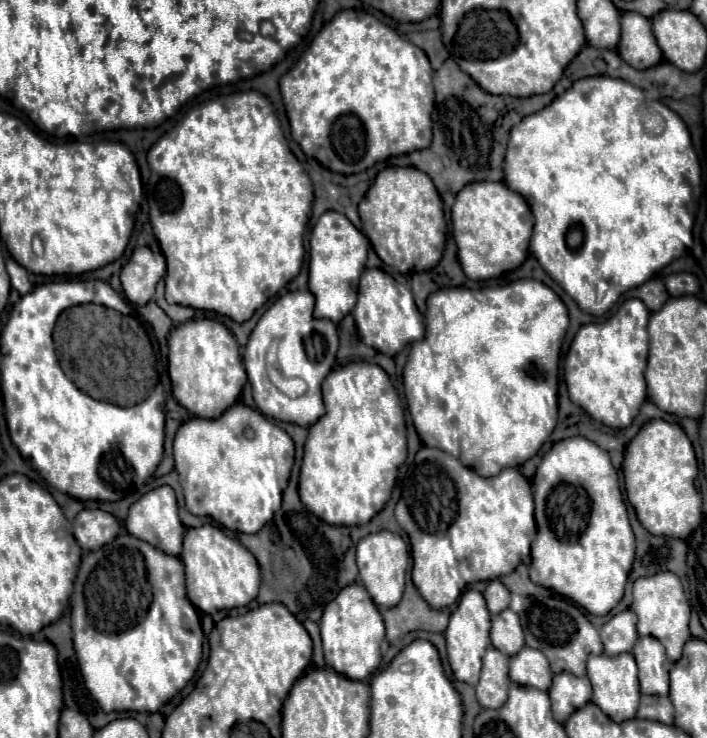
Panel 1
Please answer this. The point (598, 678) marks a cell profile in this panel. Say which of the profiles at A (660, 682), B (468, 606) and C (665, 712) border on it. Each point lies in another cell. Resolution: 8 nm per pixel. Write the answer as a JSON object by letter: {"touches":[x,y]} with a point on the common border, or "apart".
{"A":{"touches":[637,672]},"B":"apart","C":{"touches":[638,705]}}

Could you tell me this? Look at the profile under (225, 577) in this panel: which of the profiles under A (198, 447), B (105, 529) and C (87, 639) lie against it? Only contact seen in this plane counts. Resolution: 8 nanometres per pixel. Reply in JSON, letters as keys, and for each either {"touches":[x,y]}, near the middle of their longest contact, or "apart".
{"A":{"touches":[222,527]},"B":"apart","C":{"touches":[185,586]}}

